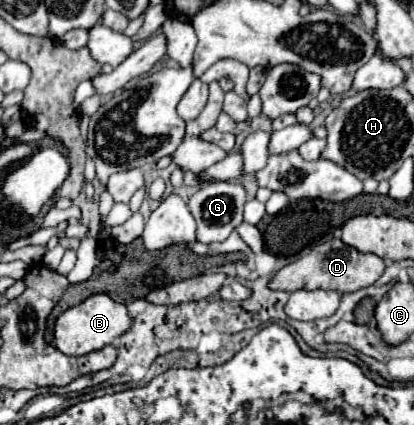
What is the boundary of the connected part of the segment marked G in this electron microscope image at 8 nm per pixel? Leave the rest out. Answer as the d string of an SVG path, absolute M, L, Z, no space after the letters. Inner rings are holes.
M216 181L202 185L188 201L188 209L196 219L198 225L198 241L212 243L212 241L224 241L240 223L242 223L242 209L246 203L246 191L240 185Z

